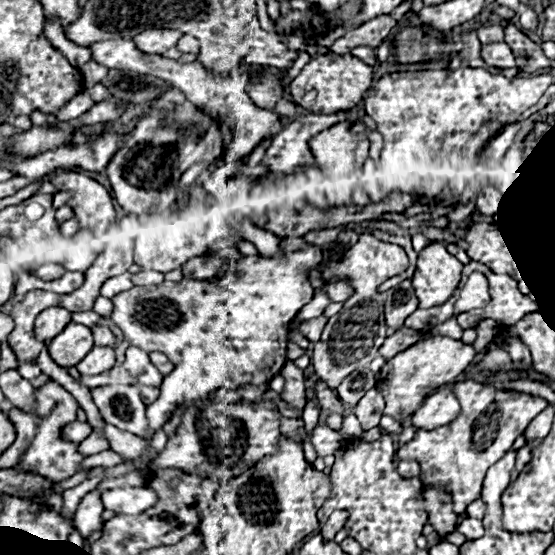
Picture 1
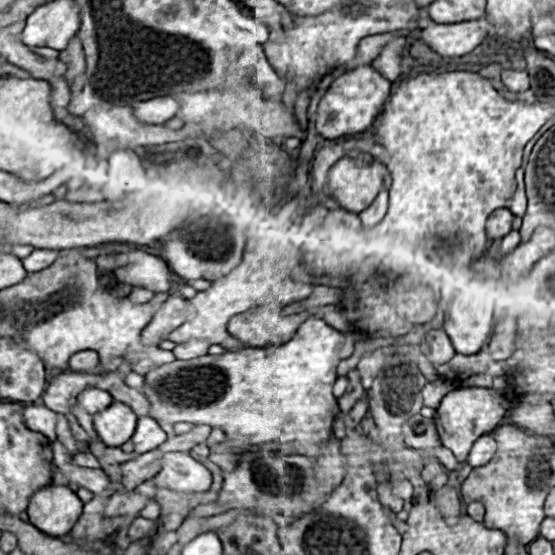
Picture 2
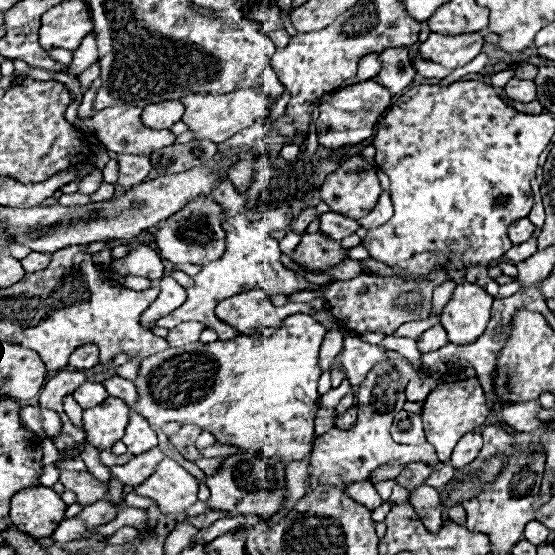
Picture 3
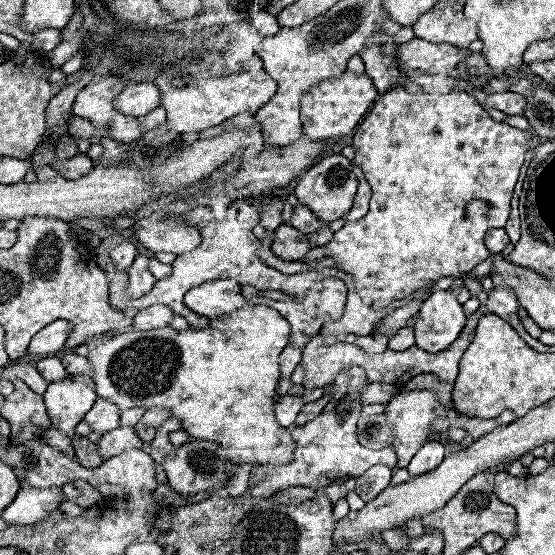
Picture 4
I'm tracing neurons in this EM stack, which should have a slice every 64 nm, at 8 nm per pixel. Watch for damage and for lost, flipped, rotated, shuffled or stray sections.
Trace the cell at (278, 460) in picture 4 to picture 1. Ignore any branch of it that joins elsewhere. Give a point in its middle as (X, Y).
(216, 332)

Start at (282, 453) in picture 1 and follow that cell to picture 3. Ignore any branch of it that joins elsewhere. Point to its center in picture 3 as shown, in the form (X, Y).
(328, 539)

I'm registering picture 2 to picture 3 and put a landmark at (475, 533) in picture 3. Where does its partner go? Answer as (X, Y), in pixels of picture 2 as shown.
(493, 530)

